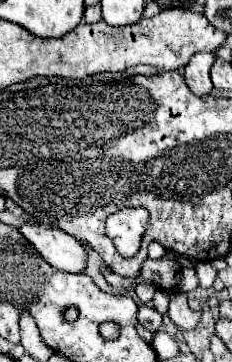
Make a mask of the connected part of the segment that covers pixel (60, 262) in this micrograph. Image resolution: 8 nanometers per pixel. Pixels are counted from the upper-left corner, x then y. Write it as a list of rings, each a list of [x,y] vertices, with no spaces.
[[[25,223],[19,227],[19,231],[55,269],[65,273],[85,273],[87,251],[79,239],[63,233],[57,227],[37,223]]]

